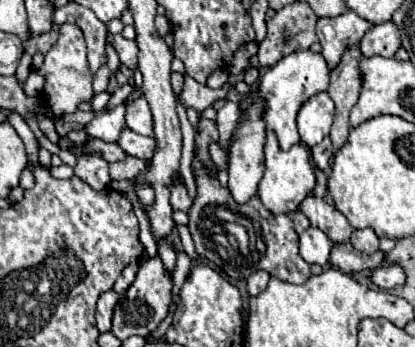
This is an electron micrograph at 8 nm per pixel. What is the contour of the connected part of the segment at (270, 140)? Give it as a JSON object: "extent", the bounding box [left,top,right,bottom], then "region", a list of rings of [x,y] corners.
{"extent":[259,131,315,213],"region":[[[267,131],[265,143],[265,173],[259,183],[259,199],[271,213],[293,213],[299,209],[301,201],[313,191],[311,183],[315,183],[315,173],[309,161],[309,151],[303,145],[293,145],[289,151],[281,151],[279,141],[273,131]]]}

